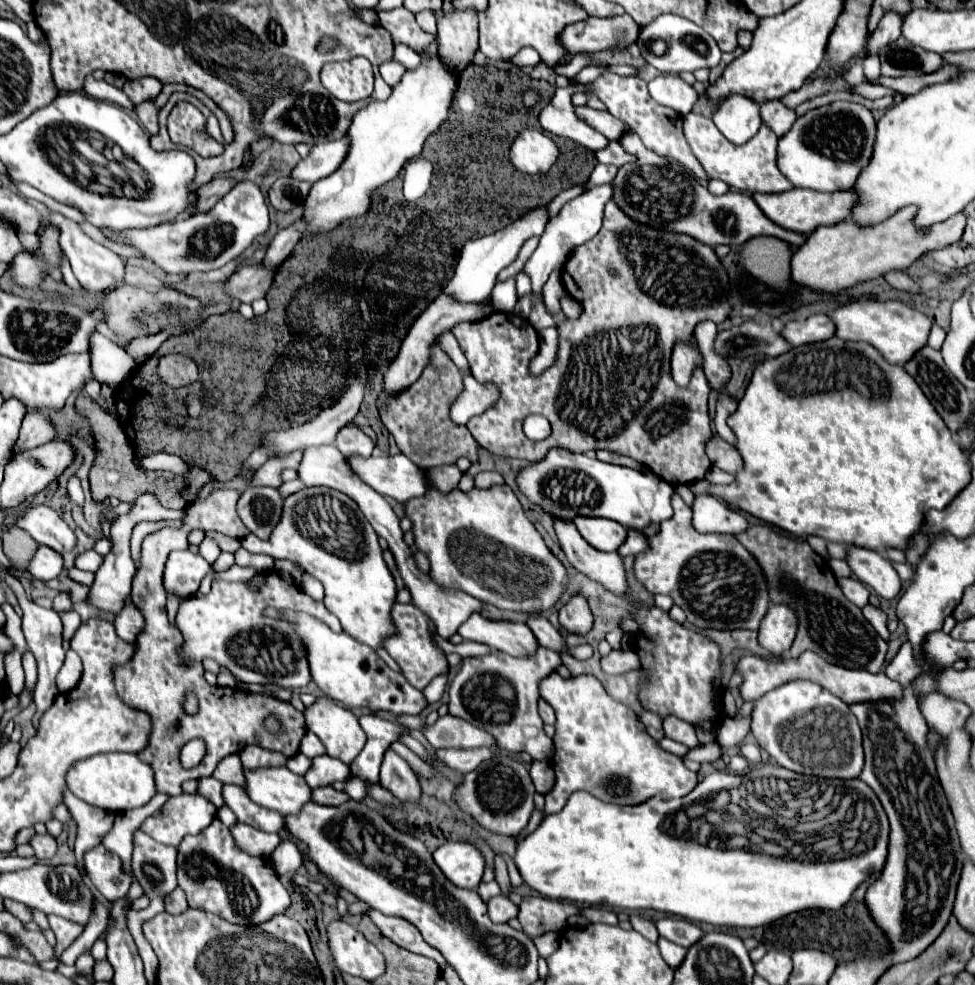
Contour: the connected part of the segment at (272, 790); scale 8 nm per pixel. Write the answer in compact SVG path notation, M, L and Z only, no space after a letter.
M286 766L244 768L244 778L248 798L264 808L280 812L282 816L294 814L302 804L310 802L310 788L304 778L290 772Z

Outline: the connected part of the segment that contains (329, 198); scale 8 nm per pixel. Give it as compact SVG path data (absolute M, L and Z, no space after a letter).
M422 52L420 56L422 62L402 76L402 80L392 88L388 100L372 100L354 116L348 130L352 144L346 160L334 174L314 184L310 196L306 198L306 234L328 232L330 228L342 224L342 220L366 214L376 188L394 180L406 162L418 158L426 138L438 132L438 128L446 122L460 74L444 66L438 52Z

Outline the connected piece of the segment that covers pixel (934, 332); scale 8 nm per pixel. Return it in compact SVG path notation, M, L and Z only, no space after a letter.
M933 325L928 336L928 346L934 350L940 350L944 338L946 338L946 332L940 326Z

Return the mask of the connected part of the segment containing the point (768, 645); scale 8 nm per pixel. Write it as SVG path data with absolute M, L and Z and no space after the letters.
M772 604L760 624L758 642L772 654L786 654L796 638L798 622L796 612L786 604Z

